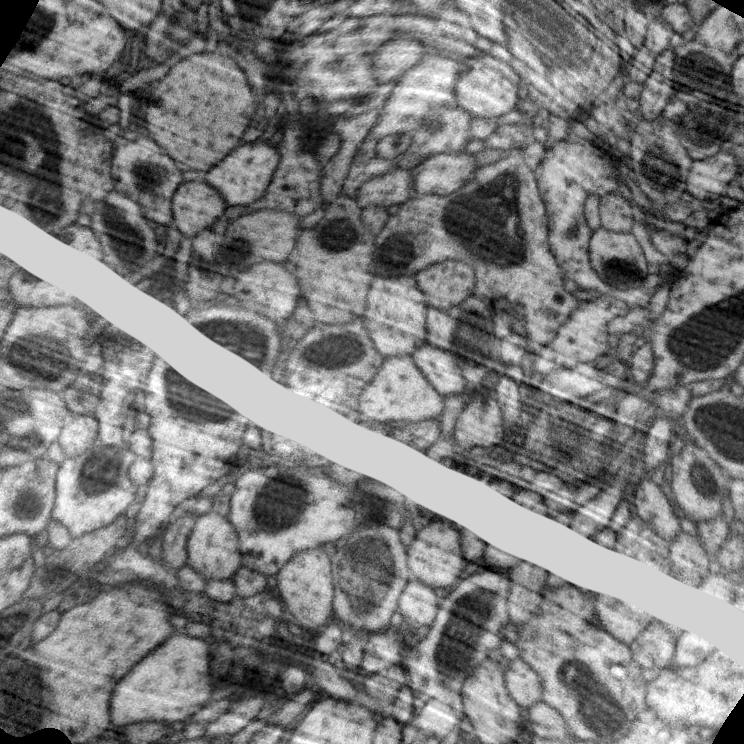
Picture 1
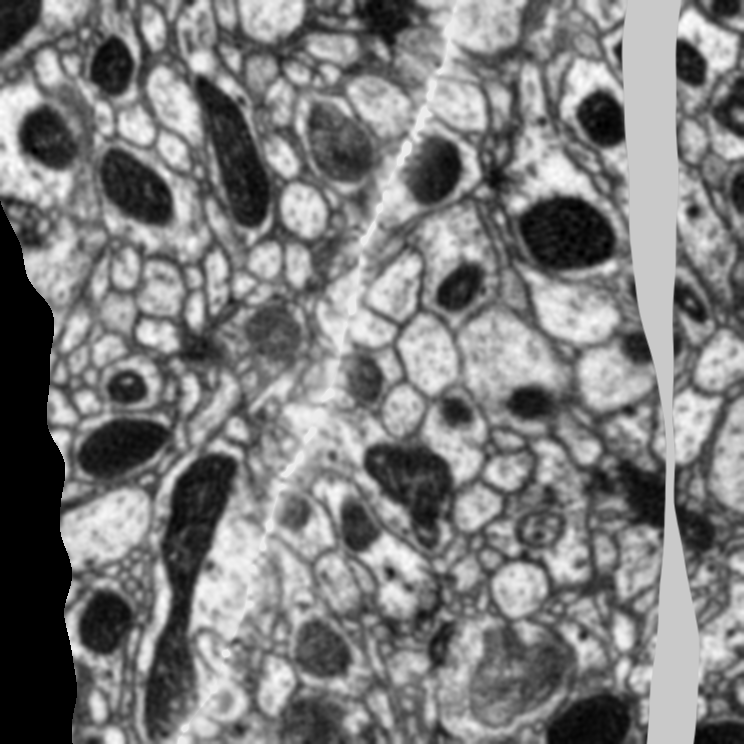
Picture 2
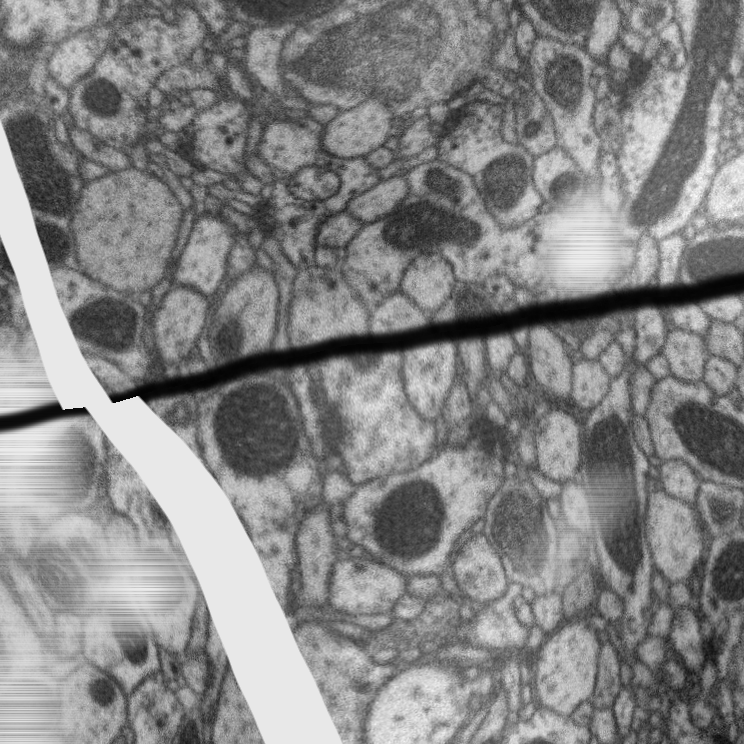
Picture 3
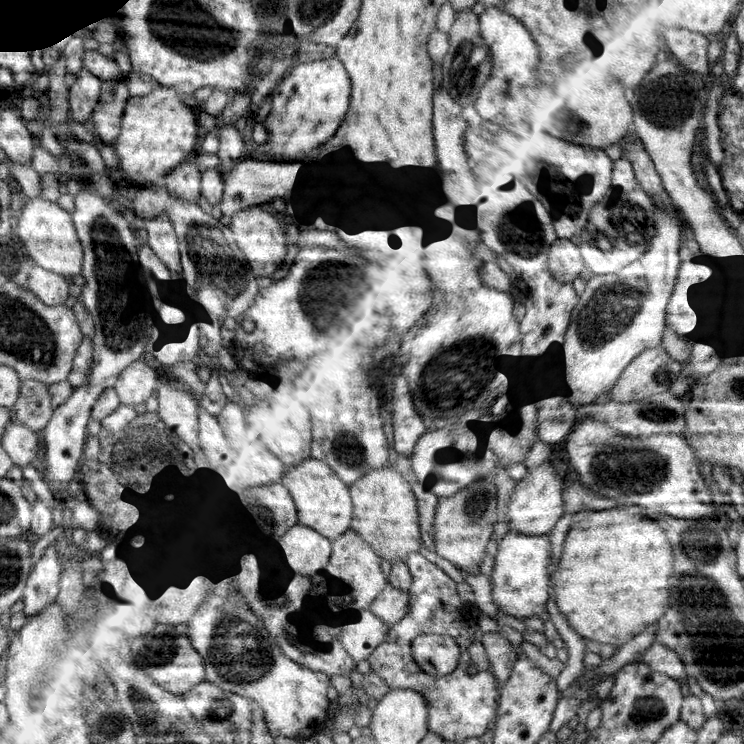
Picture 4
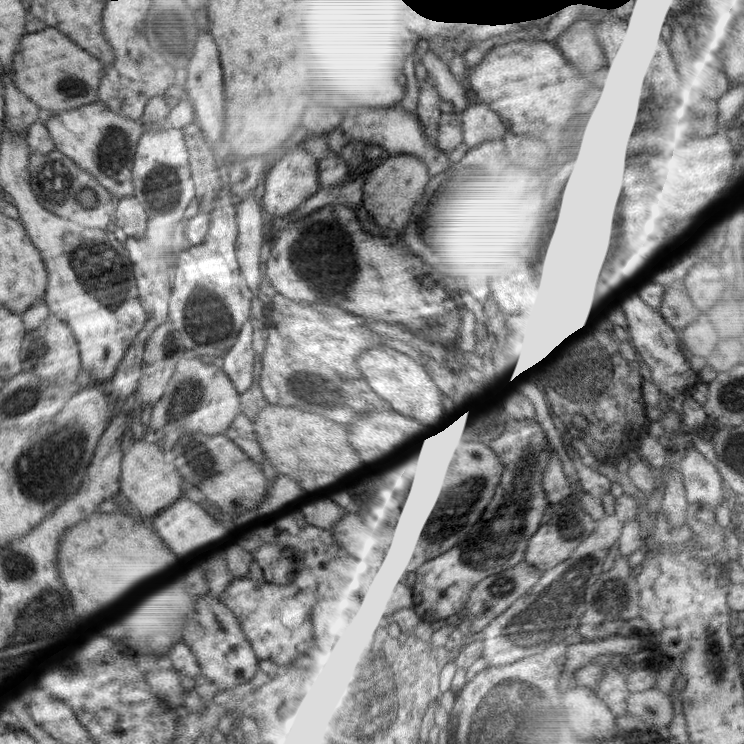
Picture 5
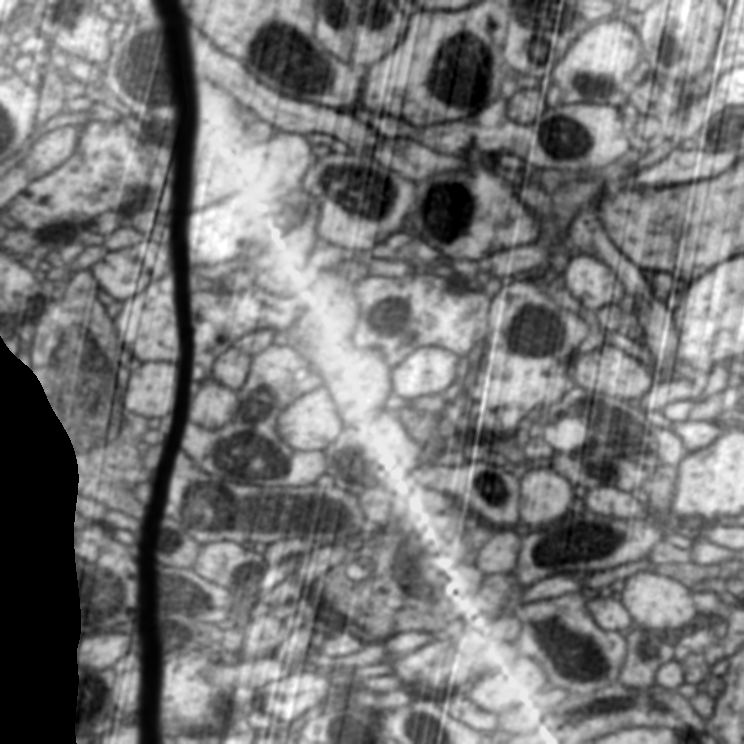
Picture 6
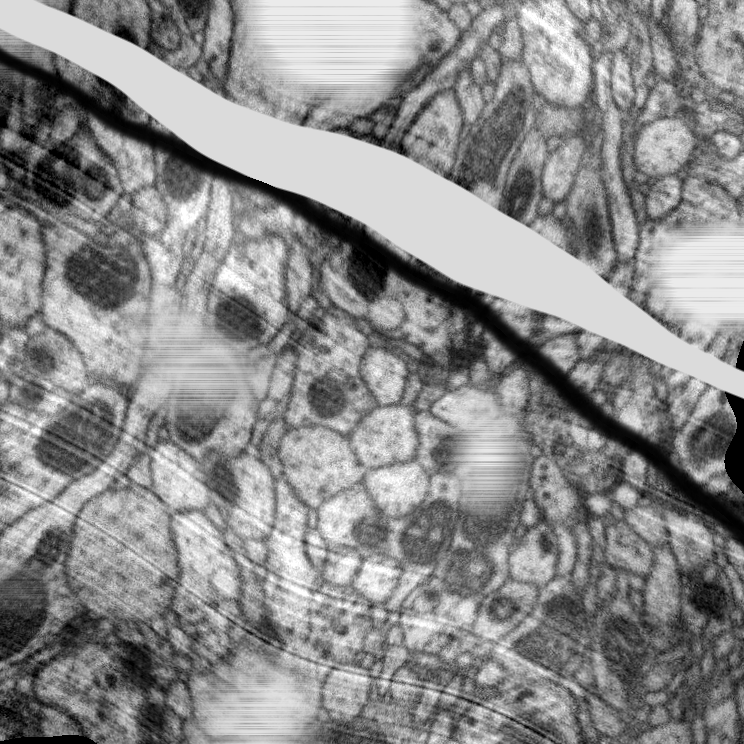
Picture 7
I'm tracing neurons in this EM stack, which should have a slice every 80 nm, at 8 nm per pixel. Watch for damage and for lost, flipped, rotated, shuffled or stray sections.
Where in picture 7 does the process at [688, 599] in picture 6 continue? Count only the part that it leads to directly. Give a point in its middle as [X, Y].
[662, 149]

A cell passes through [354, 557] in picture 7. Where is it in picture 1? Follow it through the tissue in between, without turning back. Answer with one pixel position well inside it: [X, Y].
[393, 189]

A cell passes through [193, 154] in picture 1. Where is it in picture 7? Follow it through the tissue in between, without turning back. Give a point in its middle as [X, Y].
[124, 560]

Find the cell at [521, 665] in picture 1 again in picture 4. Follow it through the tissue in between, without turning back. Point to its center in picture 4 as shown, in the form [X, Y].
[52, 289]

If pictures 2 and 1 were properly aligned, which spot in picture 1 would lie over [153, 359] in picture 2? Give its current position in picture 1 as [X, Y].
[675, 494]

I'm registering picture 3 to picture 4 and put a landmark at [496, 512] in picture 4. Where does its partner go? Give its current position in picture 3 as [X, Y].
[219, 312]

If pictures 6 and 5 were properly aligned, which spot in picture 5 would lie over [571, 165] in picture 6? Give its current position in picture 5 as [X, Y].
[187, 188]

